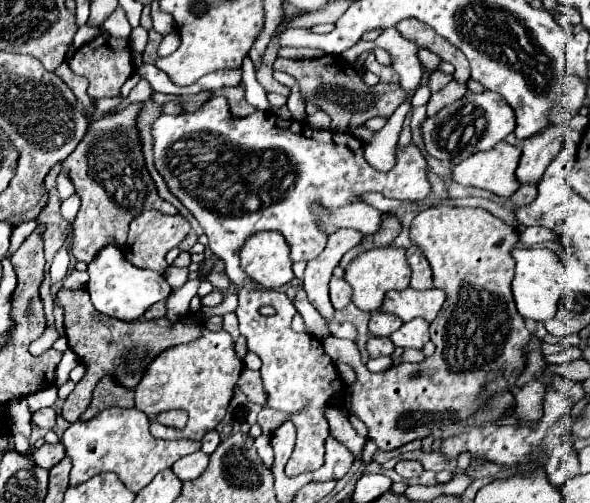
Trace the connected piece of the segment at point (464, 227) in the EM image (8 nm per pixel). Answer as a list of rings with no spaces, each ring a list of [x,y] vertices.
[[[437,205],[421,211],[411,225],[411,241],[423,251],[433,269],[433,285],[447,293],[447,299],[431,323],[431,341],[435,343],[435,353],[423,363],[399,363],[389,371],[371,373],[363,363],[359,349],[349,339],[323,339],[323,349],[329,353],[333,363],[349,365],[357,379],[347,387],[347,411],[355,413],[369,429],[369,439],[377,443],[381,451],[393,451],[403,447],[413,439],[423,439],[425,435],[449,425],[457,419],[473,415],[487,399],[497,391],[507,391],[519,377],[525,367],[523,345],[531,339],[531,333],[525,327],[525,321],[517,315],[511,279],[513,279],[513,257],[511,249],[517,243],[517,231],[493,217],[485,209],[473,207],[447,207]]]

